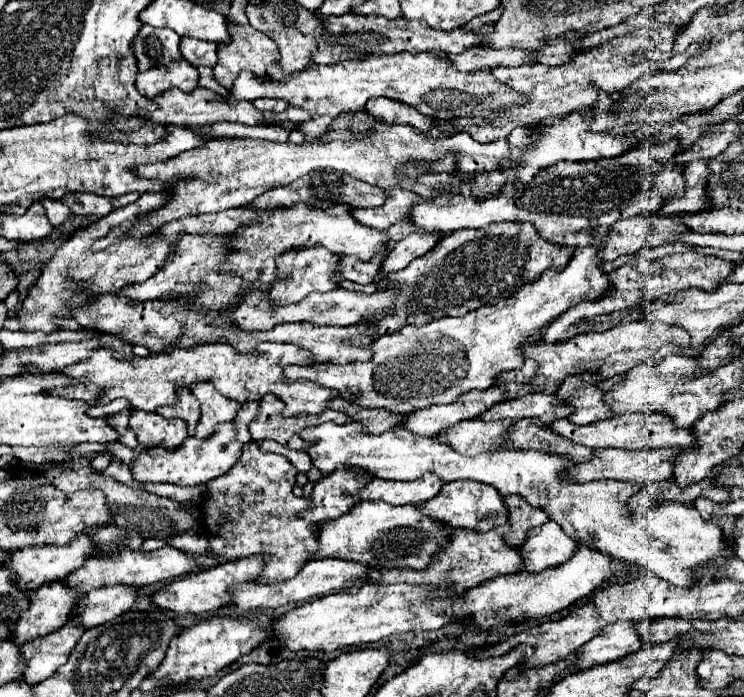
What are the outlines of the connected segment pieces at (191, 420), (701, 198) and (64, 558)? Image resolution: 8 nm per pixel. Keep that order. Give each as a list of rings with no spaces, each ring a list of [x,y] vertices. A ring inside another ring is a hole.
[[[181,390],[177,406],[165,406],[165,408],[155,410],[155,412],[159,416],[163,416],[163,418],[181,418],[181,420],[185,420],[189,436],[193,436],[193,430],[197,426],[197,418],[201,416],[199,402],[197,402],[197,398],[189,390]]]
[[[693,160],[685,164],[685,194],[681,198],[671,198],[661,206],[661,214],[655,216],[673,216],[673,214],[689,214],[701,210],[707,204],[705,186],[709,178],[707,160]]]
[[[107,526],[107,528],[99,530],[95,536],[79,534],[77,540],[73,540],[65,546],[31,546],[31,548],[21,548],[21,550],[9,550],[9,562],[5,562],[5,568],[17,576],[17,582],[15,582],[17,588],[37,590],[45,582],[55,582],[55,580],[67,578],[73,570],[81,568],[85,558],[89,558],[89,554],[93,552],[93,546],[103,544],[103,542],[113,542],[117,546],[123,544],[121,536],[123,536],[123,530],[119,530],[117,526]]]

